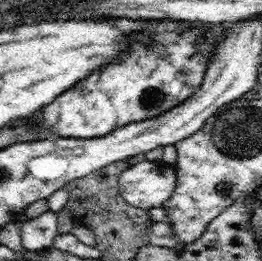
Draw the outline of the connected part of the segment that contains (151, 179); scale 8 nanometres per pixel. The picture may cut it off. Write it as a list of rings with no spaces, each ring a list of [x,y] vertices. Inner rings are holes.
[[[163,159],[144,160],[125,169],[117,187],[129,205],[148,211],[162,207],[170,199],[176,182],[176,170],[172,164]]]

